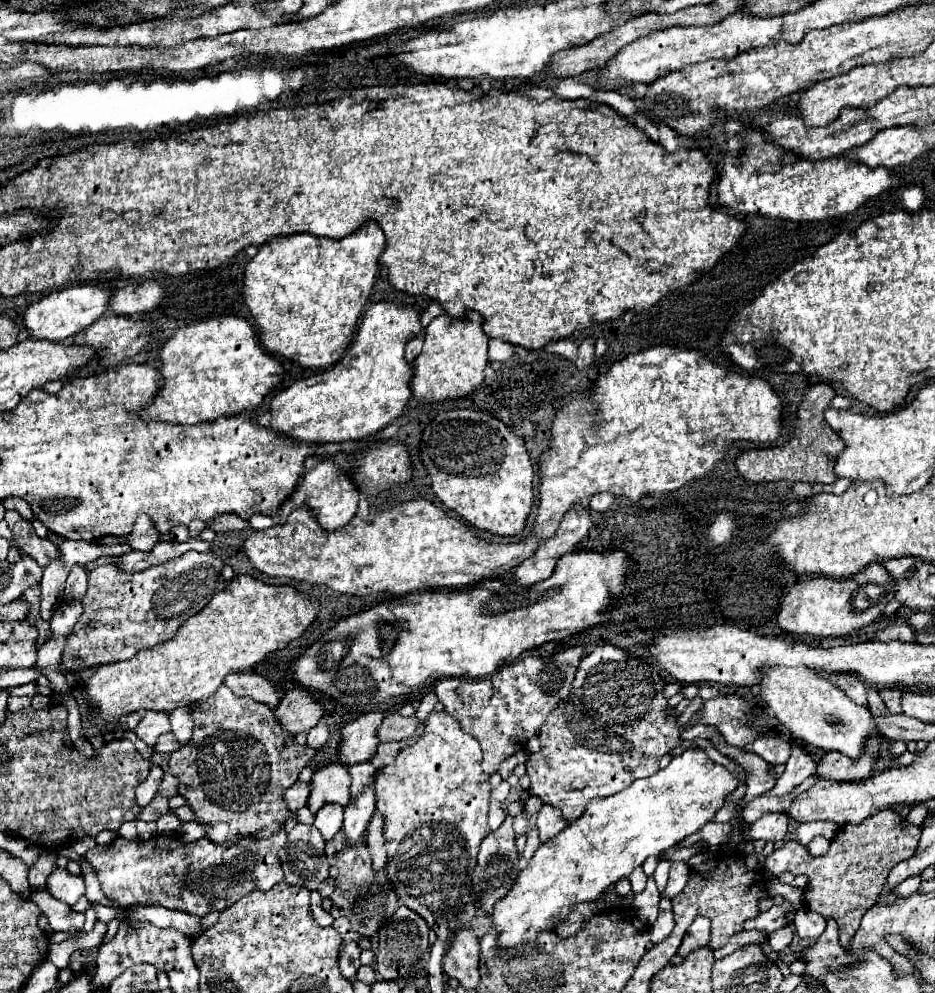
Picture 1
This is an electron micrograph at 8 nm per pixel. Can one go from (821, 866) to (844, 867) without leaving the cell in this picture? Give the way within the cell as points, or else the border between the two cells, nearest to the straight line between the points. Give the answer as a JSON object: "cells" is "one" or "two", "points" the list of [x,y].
{"cells":"one","points":[[833,873]]}

